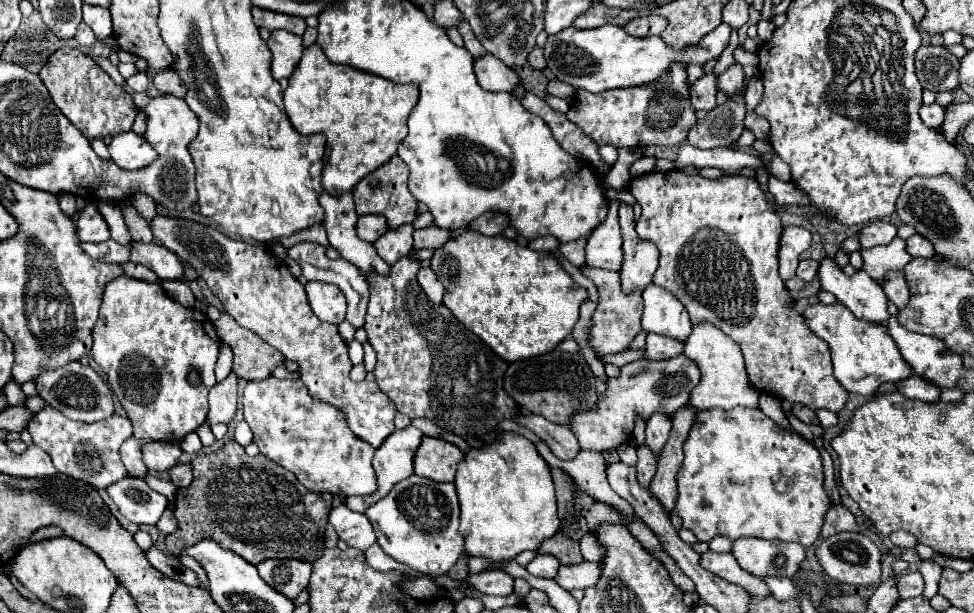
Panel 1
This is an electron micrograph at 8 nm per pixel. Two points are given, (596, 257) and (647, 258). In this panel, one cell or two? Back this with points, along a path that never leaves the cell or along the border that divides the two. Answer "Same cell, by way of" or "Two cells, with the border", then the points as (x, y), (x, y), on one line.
Two cells, with the border (620, 203), (620, 207), (618, 210), (618, 223), (619, 229), (622, 234), (623, 251), (623, 259), (620, 273)

